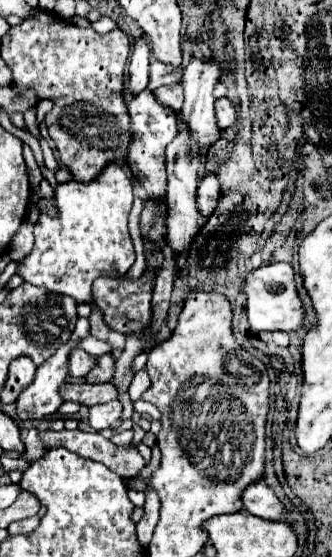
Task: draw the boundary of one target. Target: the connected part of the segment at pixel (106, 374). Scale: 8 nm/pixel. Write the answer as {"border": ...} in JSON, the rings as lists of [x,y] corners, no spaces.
{"border":[[[111,354],[99,356],[97,358],[97,364],[95,364],[95,370],[91,370],[91,374],[85,376],[85,382],[89,382],[89,384],[111,382],[113,372],[115,372],[115,358]]]}

